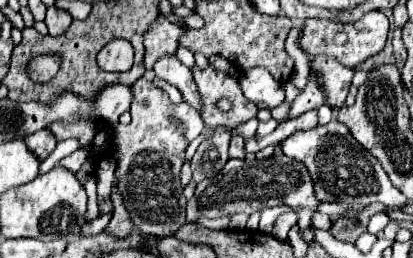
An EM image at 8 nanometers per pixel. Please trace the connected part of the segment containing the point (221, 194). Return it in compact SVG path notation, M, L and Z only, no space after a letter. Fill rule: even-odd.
M274 154L264 160L230 158L218 176L204 180L196 186L196 192L186 206L186 220L196 222L200 218L222 218L222 216L232 216L234 212L252 214L256 210L260 212L264 208L272 208L280 204L300 208L298 226L301 229L310 226L310 218L318 206L318 200L314 196L312 178L302 162L292 160L284 154Z

